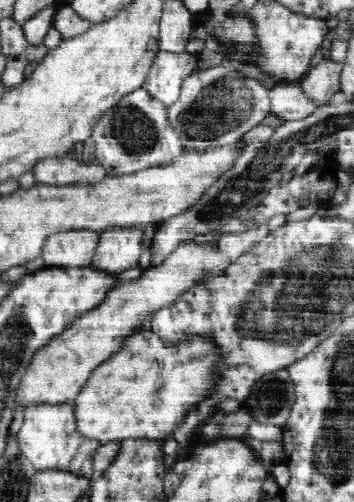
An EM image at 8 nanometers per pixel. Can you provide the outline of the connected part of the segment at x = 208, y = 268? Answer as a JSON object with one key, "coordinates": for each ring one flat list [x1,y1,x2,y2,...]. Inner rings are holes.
{"coordinates":[[179,241,159,265,150,265,139,278,109,289,100,305,81,314,63,333,42,347,22,377,17,401,25,407,30,403,73,402,92,373,119,353,127,338,149,328,157,312,176,304,190,289,221,277,234,263,219,249,218,242]]}

